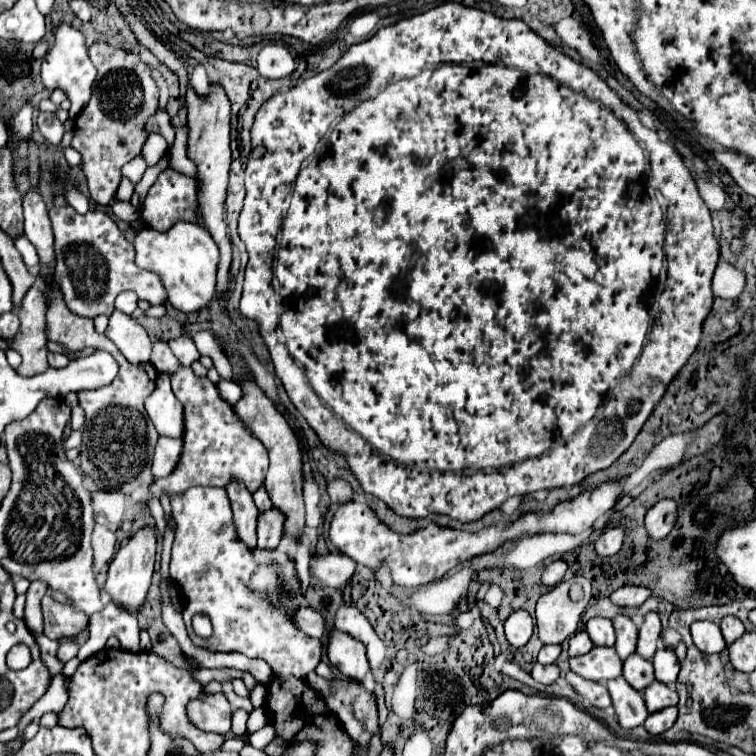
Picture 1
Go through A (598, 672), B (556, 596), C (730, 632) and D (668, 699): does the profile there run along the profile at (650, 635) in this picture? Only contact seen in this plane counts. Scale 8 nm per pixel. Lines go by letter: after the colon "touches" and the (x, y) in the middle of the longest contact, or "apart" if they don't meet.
A: apart
B: apart
C: apart
D: apart

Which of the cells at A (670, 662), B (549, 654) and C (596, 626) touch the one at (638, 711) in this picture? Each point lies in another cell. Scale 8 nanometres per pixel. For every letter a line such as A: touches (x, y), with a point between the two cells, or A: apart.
A: apart
B: apart
C: apart

